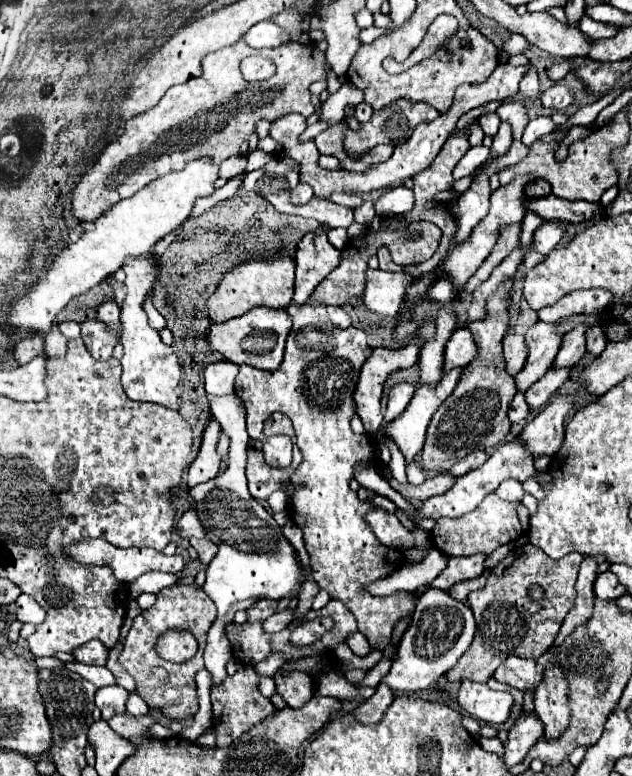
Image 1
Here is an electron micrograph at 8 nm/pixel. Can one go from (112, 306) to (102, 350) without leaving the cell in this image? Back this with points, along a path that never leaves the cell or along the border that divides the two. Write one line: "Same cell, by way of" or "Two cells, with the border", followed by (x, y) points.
Two cells, with the border (93, 316), (95, 318), (98, 318), (100, 321), (103, 321), (106, 325), (109, 325), (113, 330), (117, 330), (117, 334), (119, 334)

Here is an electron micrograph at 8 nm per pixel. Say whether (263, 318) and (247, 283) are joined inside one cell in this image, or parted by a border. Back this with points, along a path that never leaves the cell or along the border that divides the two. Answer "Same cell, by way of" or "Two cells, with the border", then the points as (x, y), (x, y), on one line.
Two cells, with the border (214, 323), (225, 323), (230, 319), (242, 317), (242, 315), (249, 313), (250, 309), (253, 308), (270, 308), (275, 310), (286, 308)

